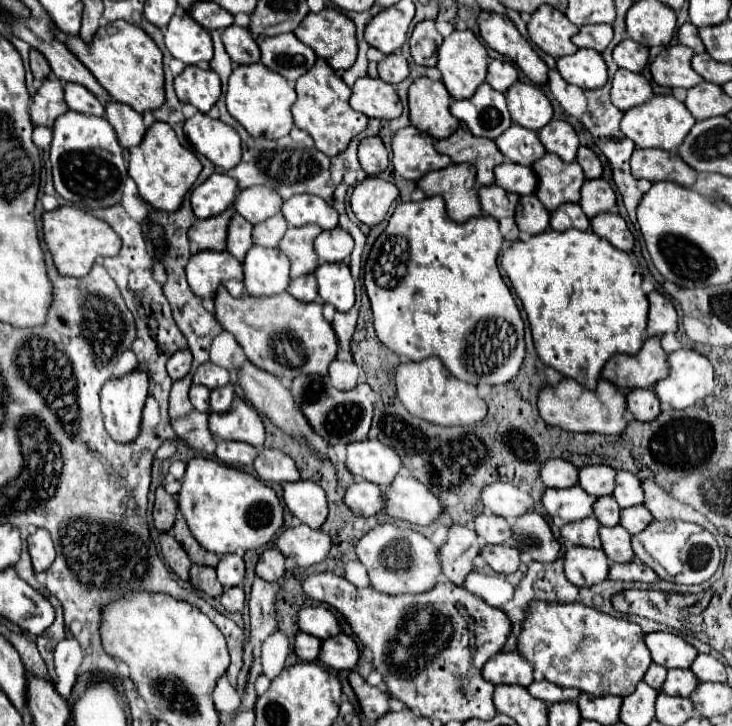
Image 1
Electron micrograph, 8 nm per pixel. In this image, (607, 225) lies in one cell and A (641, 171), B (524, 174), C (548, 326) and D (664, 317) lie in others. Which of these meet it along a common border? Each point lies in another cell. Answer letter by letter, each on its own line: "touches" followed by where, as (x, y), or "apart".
A: apart
B: apart
C: touches (609, 242)
D: apart

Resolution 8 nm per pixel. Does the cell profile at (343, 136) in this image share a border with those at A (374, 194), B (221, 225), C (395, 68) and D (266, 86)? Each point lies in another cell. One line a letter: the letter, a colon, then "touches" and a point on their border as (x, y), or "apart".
A: apart
B: apart
C: apart
D: touches (294, 102)

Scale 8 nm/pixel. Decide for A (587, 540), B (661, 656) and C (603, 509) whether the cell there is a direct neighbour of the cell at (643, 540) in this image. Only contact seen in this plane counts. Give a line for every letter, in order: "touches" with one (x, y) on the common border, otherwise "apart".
A: apart
B: apart
C: apart

